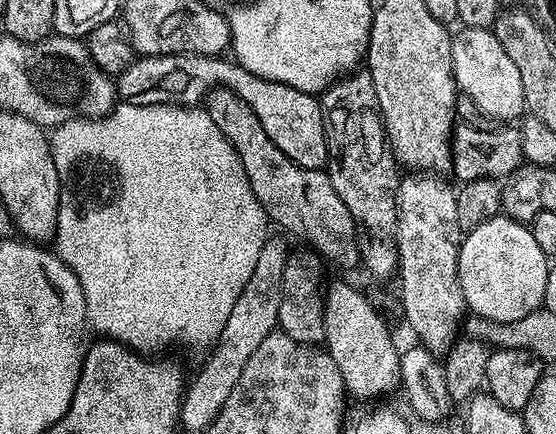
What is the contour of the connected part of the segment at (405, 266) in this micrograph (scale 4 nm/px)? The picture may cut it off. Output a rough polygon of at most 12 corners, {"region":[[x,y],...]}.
{"region":[[453,184],[396,191],[398,280],[419,342],[444,353],[466,315]]}

